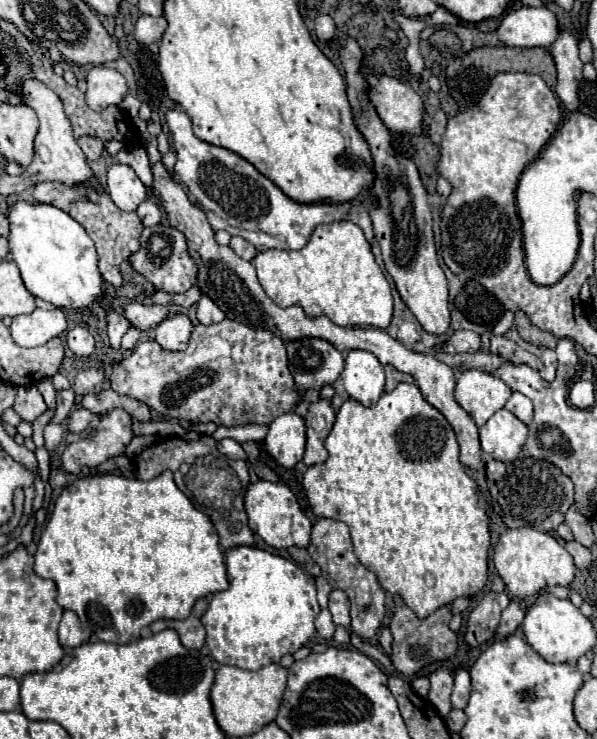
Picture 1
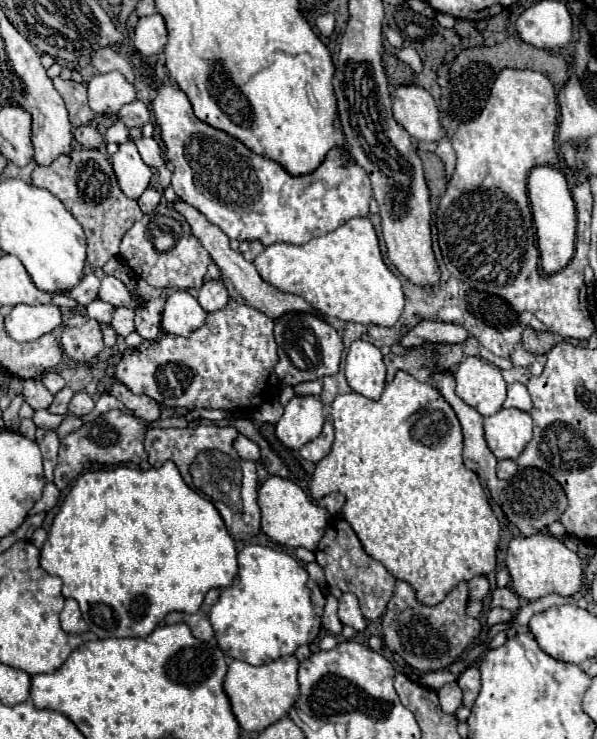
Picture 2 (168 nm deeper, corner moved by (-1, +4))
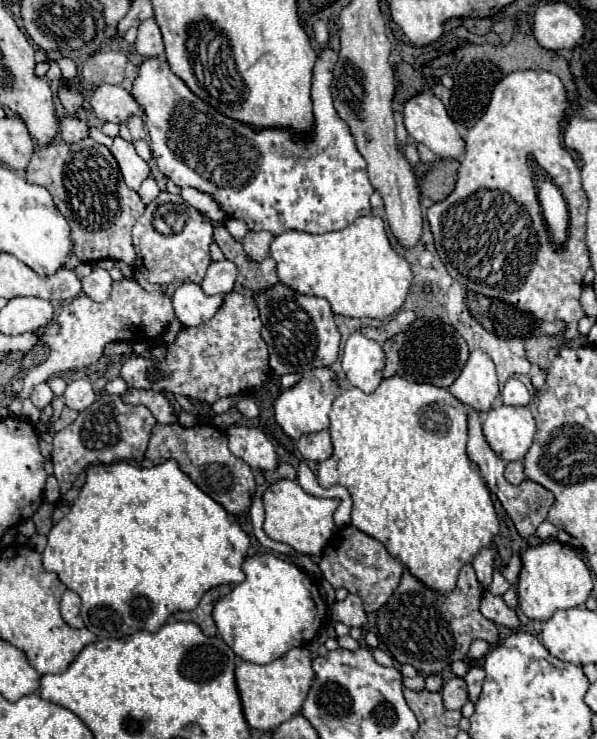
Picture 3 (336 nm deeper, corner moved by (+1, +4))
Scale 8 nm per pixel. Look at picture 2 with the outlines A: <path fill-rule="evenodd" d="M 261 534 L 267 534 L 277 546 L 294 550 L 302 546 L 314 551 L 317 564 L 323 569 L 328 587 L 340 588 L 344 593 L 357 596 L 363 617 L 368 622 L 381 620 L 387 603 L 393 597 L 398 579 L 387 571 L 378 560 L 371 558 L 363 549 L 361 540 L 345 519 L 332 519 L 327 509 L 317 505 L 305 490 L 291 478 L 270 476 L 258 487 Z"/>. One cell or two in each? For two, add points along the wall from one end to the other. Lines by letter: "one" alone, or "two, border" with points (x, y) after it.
A: two, border (332, 519), (320, 537), (314, 551)

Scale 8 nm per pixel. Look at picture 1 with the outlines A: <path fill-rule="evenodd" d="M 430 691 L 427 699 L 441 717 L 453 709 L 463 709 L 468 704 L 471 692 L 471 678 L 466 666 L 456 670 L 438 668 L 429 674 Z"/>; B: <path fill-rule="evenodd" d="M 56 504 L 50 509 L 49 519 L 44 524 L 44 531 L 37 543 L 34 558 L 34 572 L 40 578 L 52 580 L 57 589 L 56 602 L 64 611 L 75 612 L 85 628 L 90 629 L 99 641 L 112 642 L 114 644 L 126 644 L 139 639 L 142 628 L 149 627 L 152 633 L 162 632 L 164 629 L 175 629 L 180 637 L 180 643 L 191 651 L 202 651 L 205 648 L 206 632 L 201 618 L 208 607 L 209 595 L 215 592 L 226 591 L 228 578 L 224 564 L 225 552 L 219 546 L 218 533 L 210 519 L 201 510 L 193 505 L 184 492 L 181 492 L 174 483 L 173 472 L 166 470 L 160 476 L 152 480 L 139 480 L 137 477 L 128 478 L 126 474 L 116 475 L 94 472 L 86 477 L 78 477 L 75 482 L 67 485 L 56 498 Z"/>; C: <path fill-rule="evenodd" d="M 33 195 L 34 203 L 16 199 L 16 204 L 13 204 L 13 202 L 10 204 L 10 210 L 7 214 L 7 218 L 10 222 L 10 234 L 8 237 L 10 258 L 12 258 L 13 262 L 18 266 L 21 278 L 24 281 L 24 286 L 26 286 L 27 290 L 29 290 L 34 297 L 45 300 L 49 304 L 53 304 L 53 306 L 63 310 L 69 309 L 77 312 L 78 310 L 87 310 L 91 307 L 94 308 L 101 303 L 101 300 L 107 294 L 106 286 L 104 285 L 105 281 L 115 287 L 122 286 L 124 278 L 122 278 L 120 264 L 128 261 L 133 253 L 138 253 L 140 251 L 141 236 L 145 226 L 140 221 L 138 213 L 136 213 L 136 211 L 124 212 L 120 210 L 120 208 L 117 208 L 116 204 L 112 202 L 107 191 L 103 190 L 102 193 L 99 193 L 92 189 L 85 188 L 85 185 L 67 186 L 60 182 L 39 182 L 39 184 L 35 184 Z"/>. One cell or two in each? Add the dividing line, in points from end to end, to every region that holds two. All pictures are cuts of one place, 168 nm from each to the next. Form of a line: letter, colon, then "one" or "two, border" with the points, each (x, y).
A: two, border (455, 670), (450, 693), (450, 707), (452, 709)
B: two, border (207, 598), (200, 597), (191, 607), (189, 614), (181, 619), (160, 618), (148, 626)
C: two, border (34, 203), (50, 203), (63, 209), (83, 228), (93, 242), (99, 273), (104, 281)

